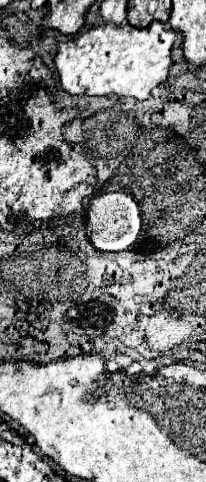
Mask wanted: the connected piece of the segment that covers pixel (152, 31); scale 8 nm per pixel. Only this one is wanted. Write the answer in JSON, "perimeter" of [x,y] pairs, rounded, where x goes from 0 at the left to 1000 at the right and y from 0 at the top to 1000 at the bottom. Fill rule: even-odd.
{"perimeter":[[[738,46],[728,58],[650,58],[495,50],[417,66],[369,71],[340,87],[282,87],[272,141],[291,174],[340,195],[427,199],[641,199],[660,207],[728,203],[728,191],[806,170],[825,145],[825,108],[854,87],[854,66],[816,62],[777,46]]]}

